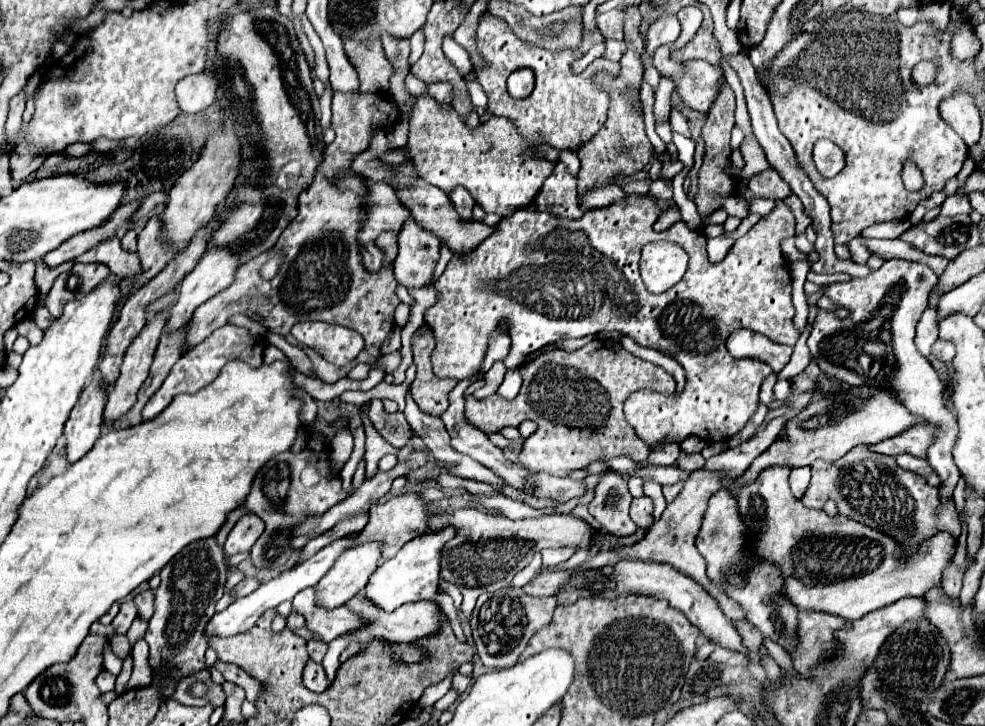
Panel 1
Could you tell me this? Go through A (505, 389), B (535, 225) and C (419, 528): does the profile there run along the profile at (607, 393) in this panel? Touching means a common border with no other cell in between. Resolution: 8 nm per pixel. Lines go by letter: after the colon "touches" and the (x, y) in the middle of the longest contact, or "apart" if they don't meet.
A: touches (519, 388)
B: touches (629, 423)
C: apart

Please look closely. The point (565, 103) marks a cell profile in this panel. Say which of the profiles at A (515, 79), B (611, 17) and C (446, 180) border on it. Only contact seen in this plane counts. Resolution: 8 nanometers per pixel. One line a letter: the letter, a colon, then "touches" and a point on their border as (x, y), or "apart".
A: touches (513, 72)
B: touches (601, 32)
C: touches (516, 128)

